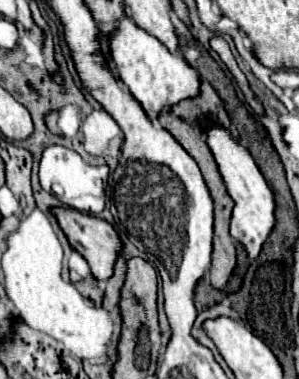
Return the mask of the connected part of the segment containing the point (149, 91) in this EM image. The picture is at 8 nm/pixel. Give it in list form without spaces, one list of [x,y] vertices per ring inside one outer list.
[[[124,16],[112,32],[110,50],[116,62],[116,70],[120,72],[126,88],[142,104],[142,108],[150,112],[152,118],[156,118],[164,110],[170,110],[172,104],[198,94],[200,76],[184,60],[184,56],[180,52],[166,50],[166,46],[162,46],[158,38],[136,26],[128,16]]]

